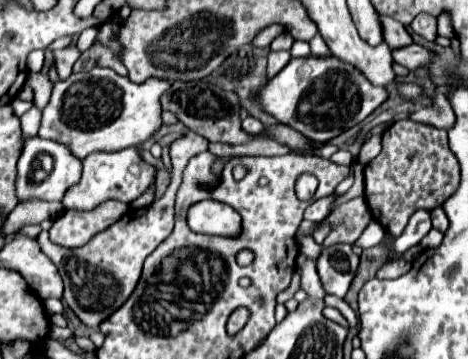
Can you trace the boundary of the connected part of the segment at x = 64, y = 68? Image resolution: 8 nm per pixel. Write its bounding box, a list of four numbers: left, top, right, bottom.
[53,48,79,80]

